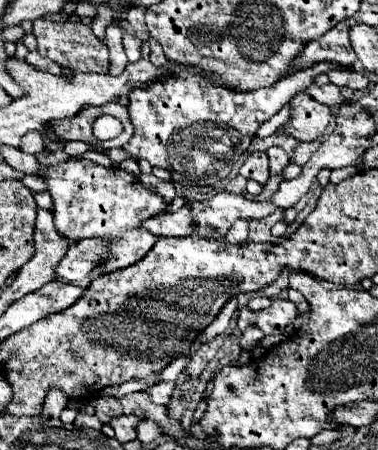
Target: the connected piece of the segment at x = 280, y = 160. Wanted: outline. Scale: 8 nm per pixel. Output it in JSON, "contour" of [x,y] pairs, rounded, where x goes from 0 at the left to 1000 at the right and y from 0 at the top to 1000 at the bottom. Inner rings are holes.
{"contour":[[[714,327],[704,340],[714,349],[714,389],[741,384],[762,367],[762,344],[746,327]]]}

